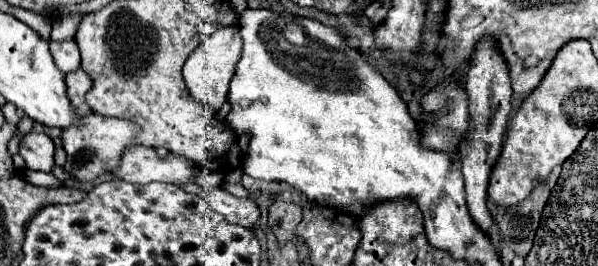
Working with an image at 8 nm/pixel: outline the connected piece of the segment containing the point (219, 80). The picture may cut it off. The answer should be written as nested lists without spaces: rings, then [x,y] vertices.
[[[220,28],[210,38],[206,38],[186,60],[184,64],[184,80],[188,90],[198,98],[200,102],[208,104],[212,110],[220,110],[220,106],[226,102],[226,94],[230,88],[230,80],[236,72],[236,64],[242,54],[242,38],[238,28]]]

